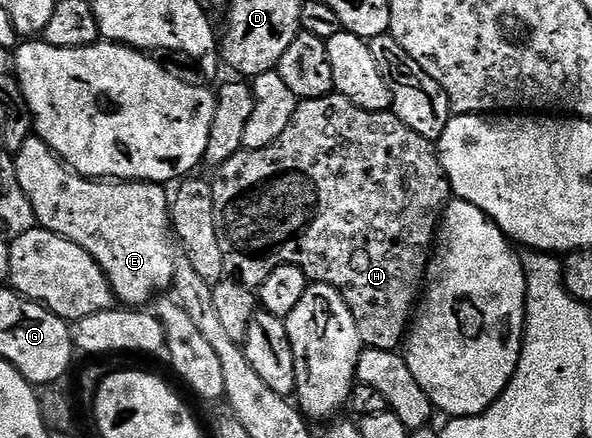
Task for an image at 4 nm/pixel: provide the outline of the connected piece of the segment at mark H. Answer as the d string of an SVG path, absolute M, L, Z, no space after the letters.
M330 94L323 98L300 101L294 110L290 124L283 130L283 134L275 139L275 142L271 142L265 149L236 152L216 169L214 176L217 177L212 177L211 183L215 194L215 219L219 246L223 246L225 271L232 279L256 290L261 287L267 274L271 274L271 270L288 264L299 266L310 282L329 284L340 292L343 302L347 302L355 318L355 326L359 330L359 338L365 348L397 350L402 347L407 336L407 329L411 324L411 317L415 312L415 305L423 292L425 269L429 266L441 216L445 213L445 208L451 199L449 179L441 165L441 158L437 155L434 141L415 134L415 130L411 130L411 126L401 121L392 110L368 112L352 104L343 95Z

